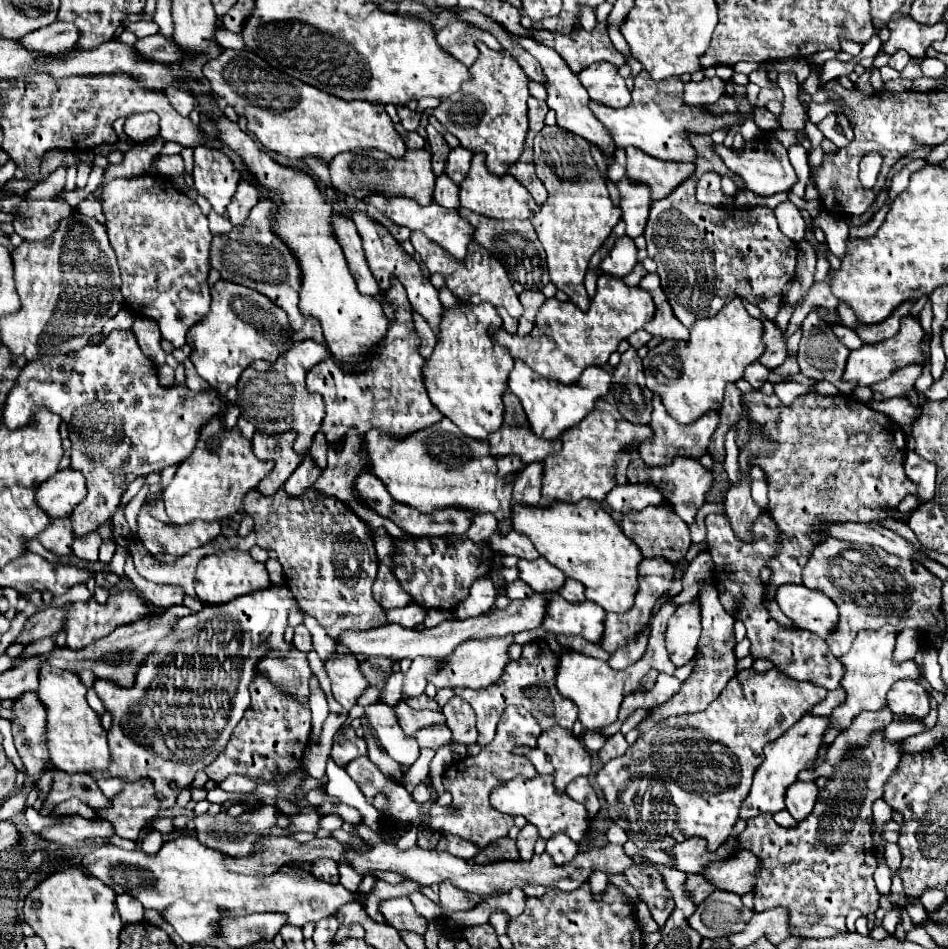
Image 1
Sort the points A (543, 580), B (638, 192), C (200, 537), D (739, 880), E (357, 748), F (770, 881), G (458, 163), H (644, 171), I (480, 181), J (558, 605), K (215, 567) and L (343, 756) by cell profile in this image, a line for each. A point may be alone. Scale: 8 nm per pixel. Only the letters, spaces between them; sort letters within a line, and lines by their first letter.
A
B
C
D
E L
F
G
H
I
J
K

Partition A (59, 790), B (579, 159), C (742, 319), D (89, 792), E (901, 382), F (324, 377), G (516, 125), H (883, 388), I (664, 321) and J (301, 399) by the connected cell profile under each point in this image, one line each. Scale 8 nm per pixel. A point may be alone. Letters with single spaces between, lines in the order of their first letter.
A D
B
C
E H
F
G
I
J

